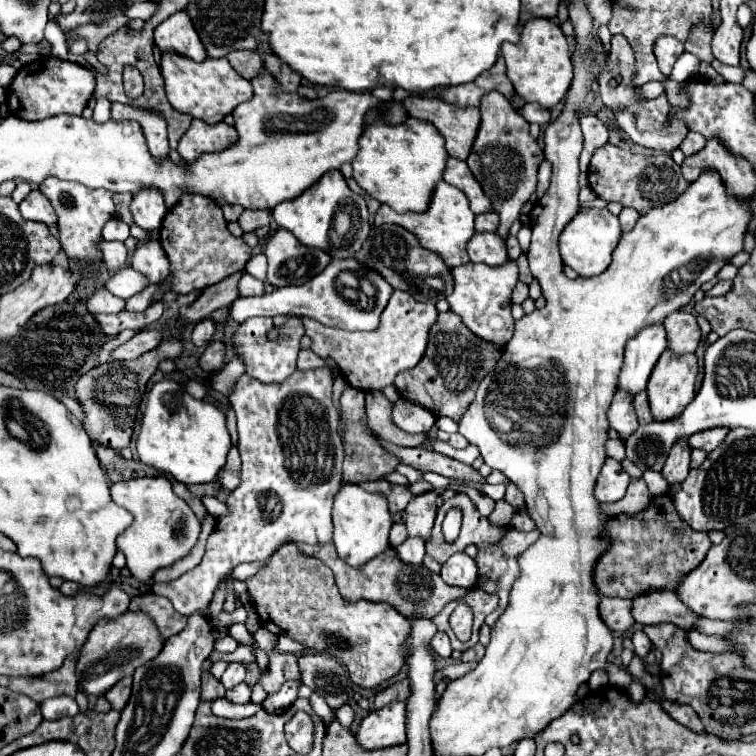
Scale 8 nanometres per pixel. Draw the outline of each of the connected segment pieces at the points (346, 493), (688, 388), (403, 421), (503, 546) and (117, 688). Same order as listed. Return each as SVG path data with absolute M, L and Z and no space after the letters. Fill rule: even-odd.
M347 483L339 489L333 503L333 525L333 543L337 547L337 553L351 567L365 565L369 559L389 547L389 529L393 523L385 499L379 497L379 493L367 493L359 485Z
M665 349L665 353L657 361L657 369L653 369L653 377L649 377L647 395L651 403L651 413L655 421L667 421L677 417L685 405L689 405L695 397L695 381L697 381L697 355L685 353L677 355L671 349Z
M399 397L393 403L391 421L405 433L425 433L433 427L435 417L433 417L433 413L429 413L429 409Z
M457 493L453 499L445 501L439 511L437 511L437 519L435 519L435 527L433 527L433 537L427 541L427 553L437 559L439 563L445 563L449 559L449 555L453 553L459 553L463 551L467 545L475 545L479 549L477 553L477 567L479 567L479 577L483 579L483 585L481 589L485 591L493 591L499 595L499 609L495 609L487 619L485 623L491 627L495 623L495 619L507 609L507 603L509 603L509 591L513 587L513 581L519 577L519 563L517 563L517 557L529 547L533 545L535 541L539 539L539 531L531 531L531 533L525 533L525 531L517 531L515 527L495 527L489 523L487 517L479 515L479 511L475 509L475 505L471 503L471 499L465 495L465 493ZM453 507L461 507L463 511L463 527L461 527L461 533L459 537L453 541L453 543L447 543L443 539L443 533L441 533L441 521L445 517L445 513ZM499 579L499 585L495 583Z
M123 677L117 685L113 685L113 689L109 689L109 691L105 693L107 701L111 703L111 707L113 707L115 711L121 711L121 709L127 705L129 695L131 695L131 677Z

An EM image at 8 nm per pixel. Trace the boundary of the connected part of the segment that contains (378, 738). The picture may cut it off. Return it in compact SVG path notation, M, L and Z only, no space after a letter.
M391 701L383 709L371 711L357 731L357 743L365 749L383 749L407 743L405 717L405 701Z

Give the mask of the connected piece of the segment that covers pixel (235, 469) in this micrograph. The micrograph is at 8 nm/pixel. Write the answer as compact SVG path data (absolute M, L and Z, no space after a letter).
M232 445L227 455L226 464L221 468L219 476L221 484L226 489L233 491L240 483L241 459L237 446Z

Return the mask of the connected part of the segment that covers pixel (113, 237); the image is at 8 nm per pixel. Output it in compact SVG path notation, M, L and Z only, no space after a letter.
M113 217L111 221L105 223L101 235L105 241L125 241L129 237L129 225L123 223L121 219Z

